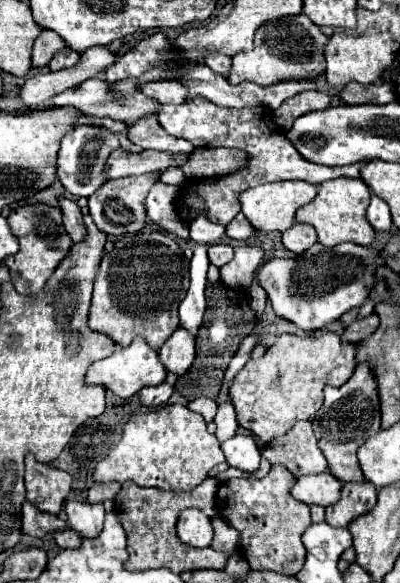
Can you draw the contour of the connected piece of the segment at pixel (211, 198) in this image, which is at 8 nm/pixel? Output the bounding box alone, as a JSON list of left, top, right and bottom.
[158,99,364,225]

